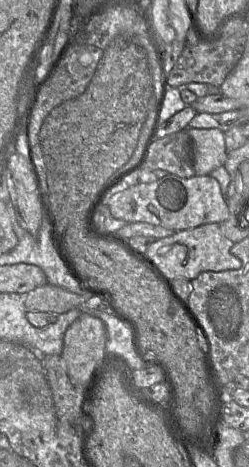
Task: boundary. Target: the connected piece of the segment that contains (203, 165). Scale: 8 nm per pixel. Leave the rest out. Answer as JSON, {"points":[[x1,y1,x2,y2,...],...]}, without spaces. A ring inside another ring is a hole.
{"points":[[217,128,186,130,192,141,192,161,195,176,209,175,213,170,224,166,228,154,224,132]]}

